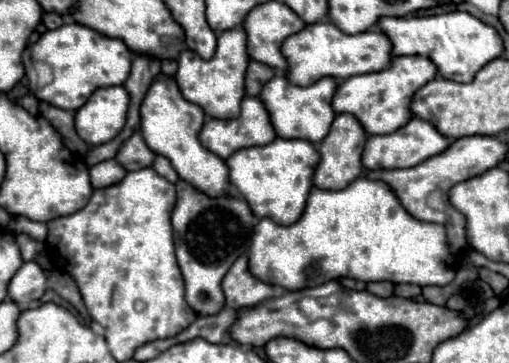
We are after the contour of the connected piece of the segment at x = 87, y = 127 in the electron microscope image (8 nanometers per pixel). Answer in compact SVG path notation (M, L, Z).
M123 86L95 90L75 114L77 134L91 146L113 140L125 126L129 94Z

